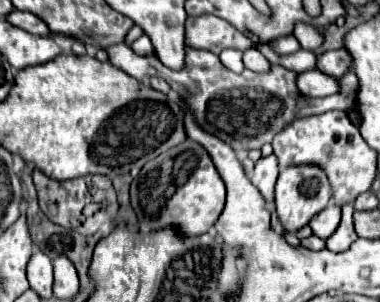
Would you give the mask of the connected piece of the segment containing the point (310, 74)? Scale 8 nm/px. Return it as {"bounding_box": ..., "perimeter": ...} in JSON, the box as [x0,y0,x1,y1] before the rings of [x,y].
{"bounding_box":[298,69,340,97],"perimeter":[[[318,69],[304,71],[298,75],[298,89],[306,97],[328,97],[340,91],[340,83],[336,77],[320,73]]]}

